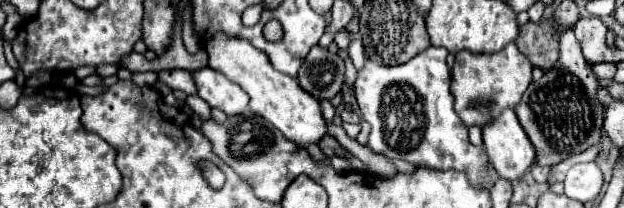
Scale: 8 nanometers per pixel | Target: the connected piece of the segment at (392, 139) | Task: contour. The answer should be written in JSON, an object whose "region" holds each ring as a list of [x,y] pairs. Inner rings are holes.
{"region":[[[429,46],[401,66],[365,62],[363,70],[357,72],[355,98],[363,120],[371,124],[369,148],[415,166],[463,172],[473,186],[485,185],[492,189],[494,184],[489,182],[487,174],[487,154],[469,142],[467,126],[453,110],[453,96],[449,92],[451,74],[445,62],[447,54],[445,48]],[[417,130],[423,130],[419,144]]]}

